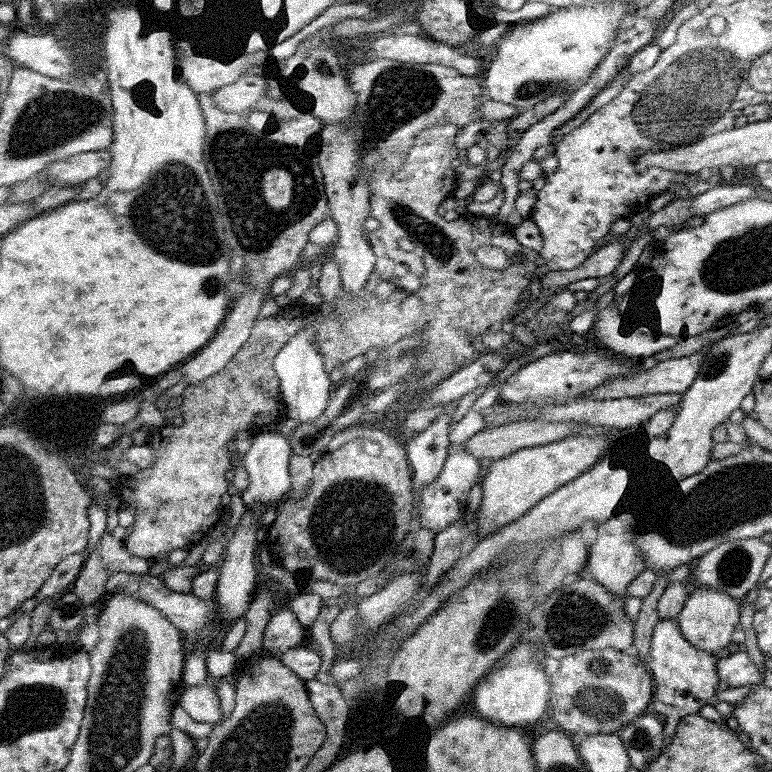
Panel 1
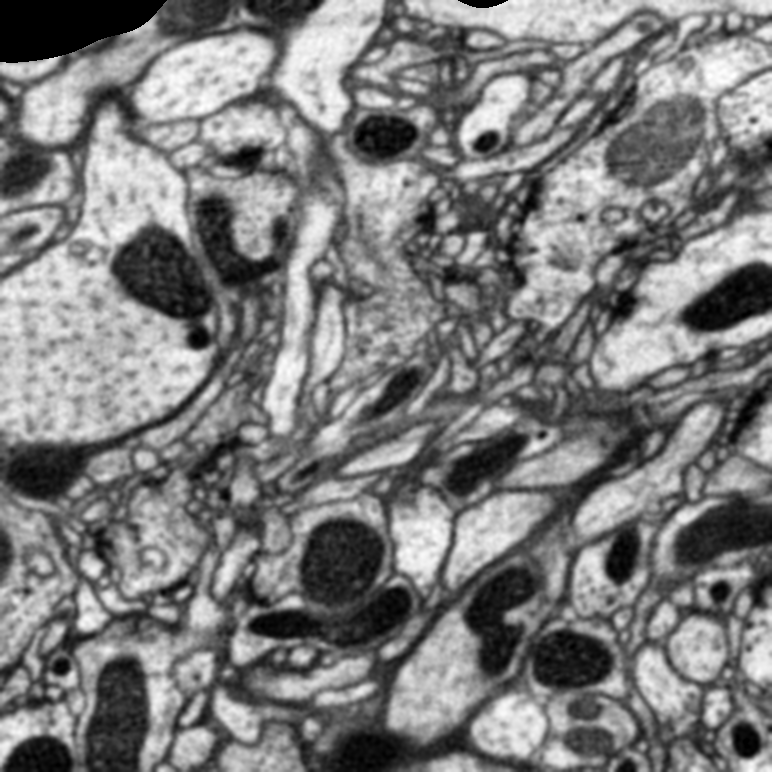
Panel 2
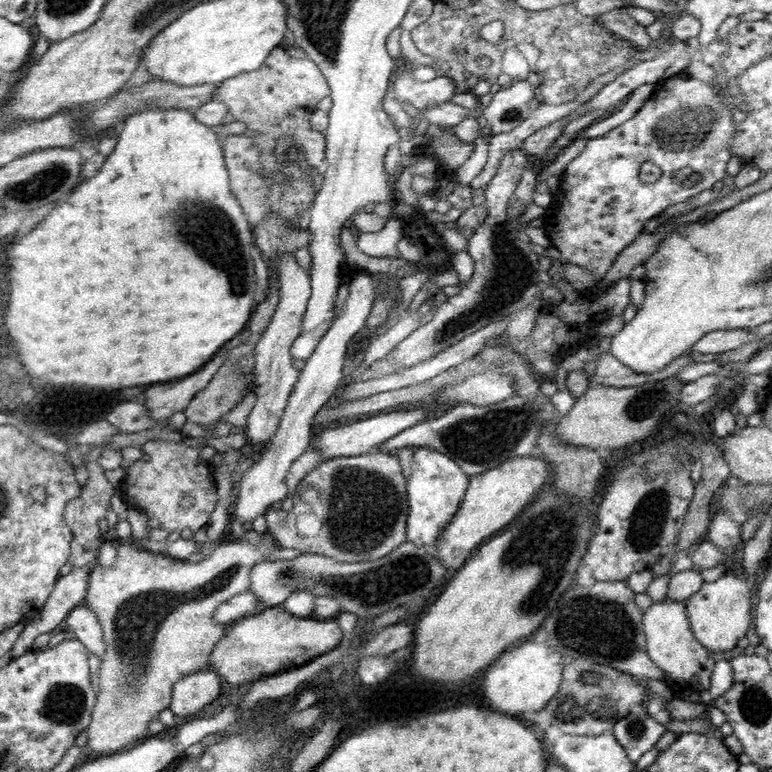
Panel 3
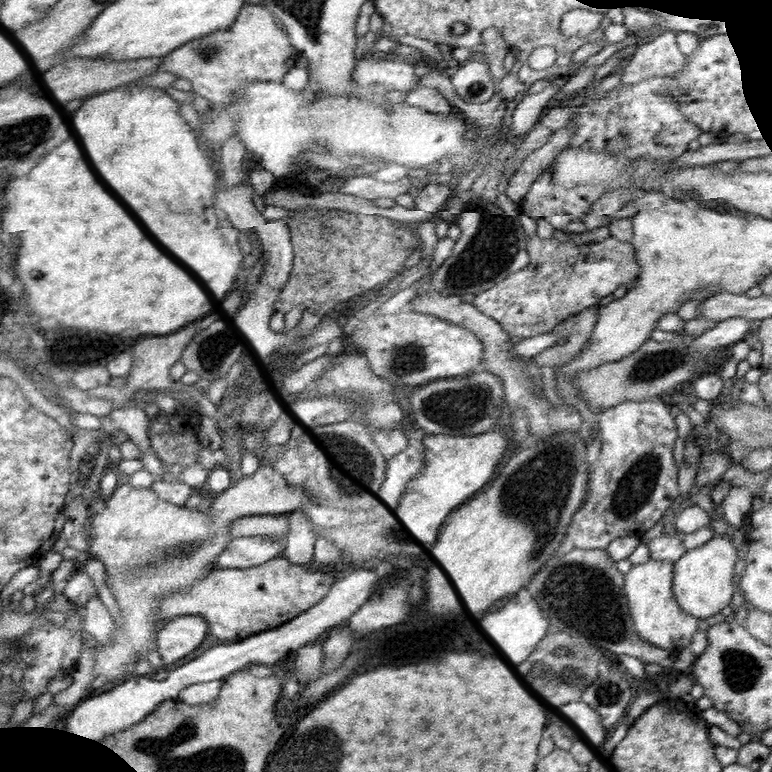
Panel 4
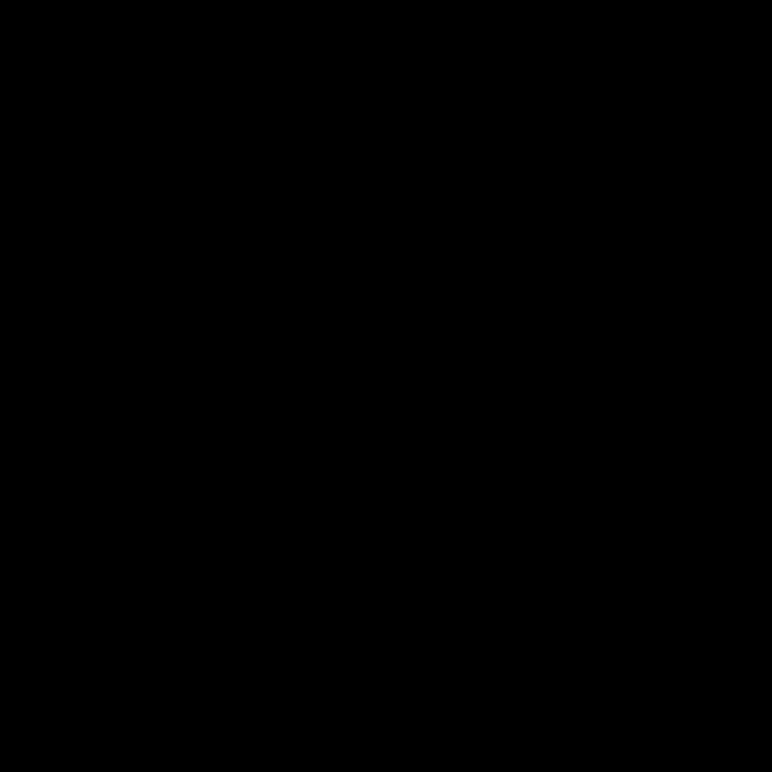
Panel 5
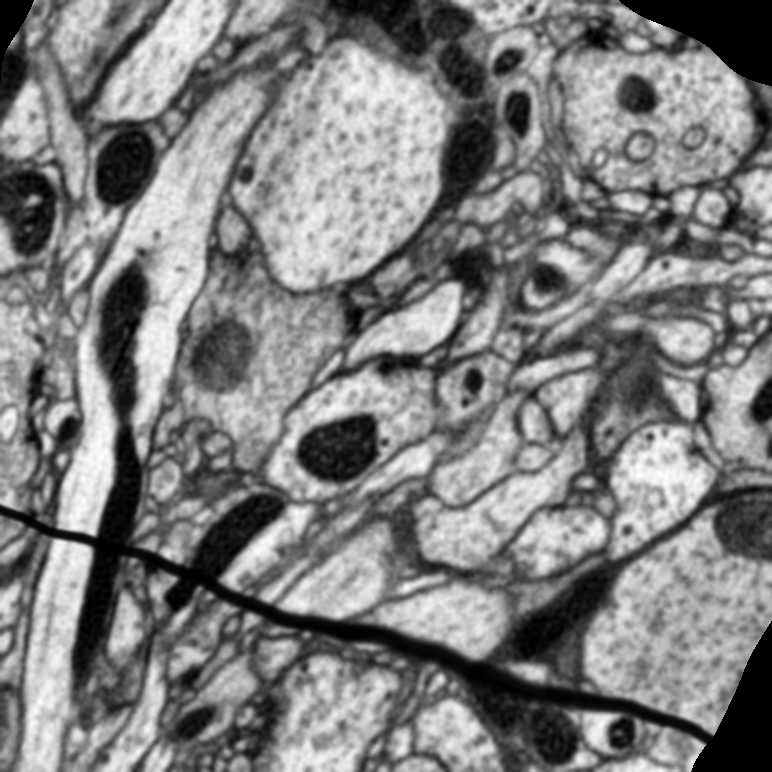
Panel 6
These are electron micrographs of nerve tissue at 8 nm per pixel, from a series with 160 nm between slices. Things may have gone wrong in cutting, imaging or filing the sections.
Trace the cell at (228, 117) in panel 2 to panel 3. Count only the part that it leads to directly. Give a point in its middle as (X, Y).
(276, 101)

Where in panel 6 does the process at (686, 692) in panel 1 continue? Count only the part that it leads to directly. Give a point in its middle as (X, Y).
(449, 730)

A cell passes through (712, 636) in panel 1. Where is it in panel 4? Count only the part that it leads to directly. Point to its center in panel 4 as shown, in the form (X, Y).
(704, 579)

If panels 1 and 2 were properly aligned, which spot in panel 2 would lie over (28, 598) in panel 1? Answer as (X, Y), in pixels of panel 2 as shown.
(14, 654)

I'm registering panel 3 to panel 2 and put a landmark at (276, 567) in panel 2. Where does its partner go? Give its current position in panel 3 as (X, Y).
(296, 523)

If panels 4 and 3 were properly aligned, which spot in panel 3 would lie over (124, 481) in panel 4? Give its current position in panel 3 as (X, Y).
(125, 532)

